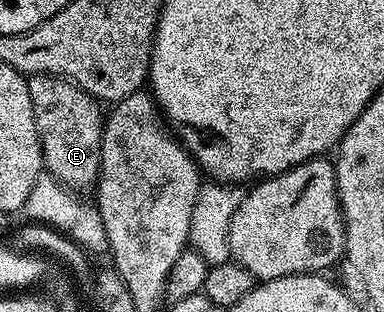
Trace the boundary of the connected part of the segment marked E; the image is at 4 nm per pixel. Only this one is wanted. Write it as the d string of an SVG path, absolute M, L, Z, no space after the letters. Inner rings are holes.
M31 73L26 82L42 144L45 172L70 190L93 190L102 166L103 106L79 85L65 77L57 77L55 73Z

